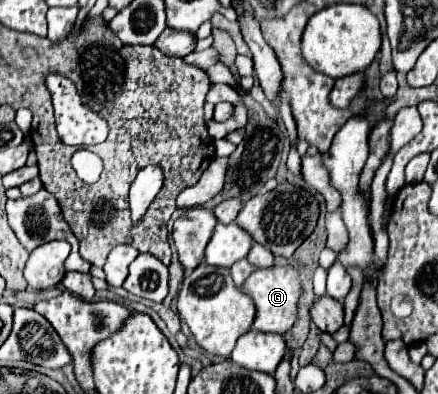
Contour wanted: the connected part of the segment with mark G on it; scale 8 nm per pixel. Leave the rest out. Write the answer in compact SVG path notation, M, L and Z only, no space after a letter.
M273 265L269 269L257 269L247 283L241 287L243 293L251 295L251 299L255 301L257 307L257 315L253 321L255 331L263 331L263 333L279 333L285 335L297 321L297 311L299 311L299 299L301 299L301 279L295 267L291 265Z

